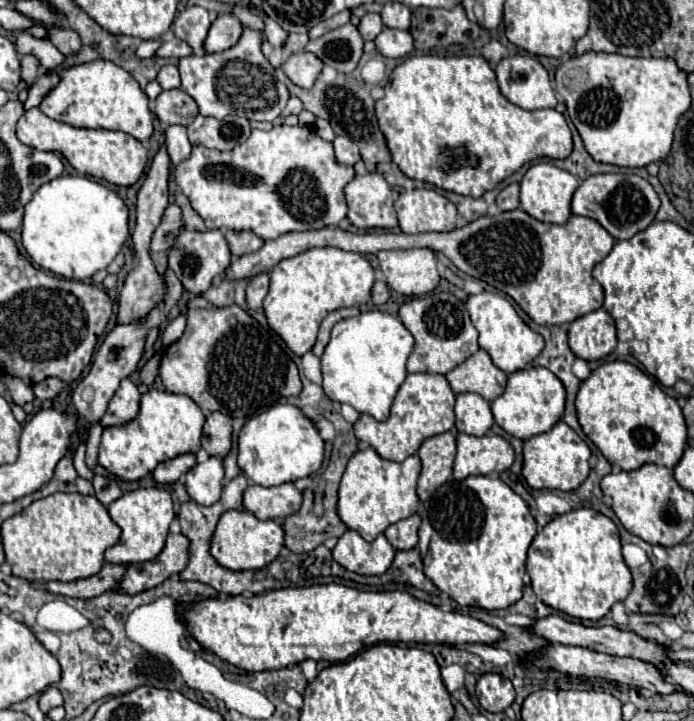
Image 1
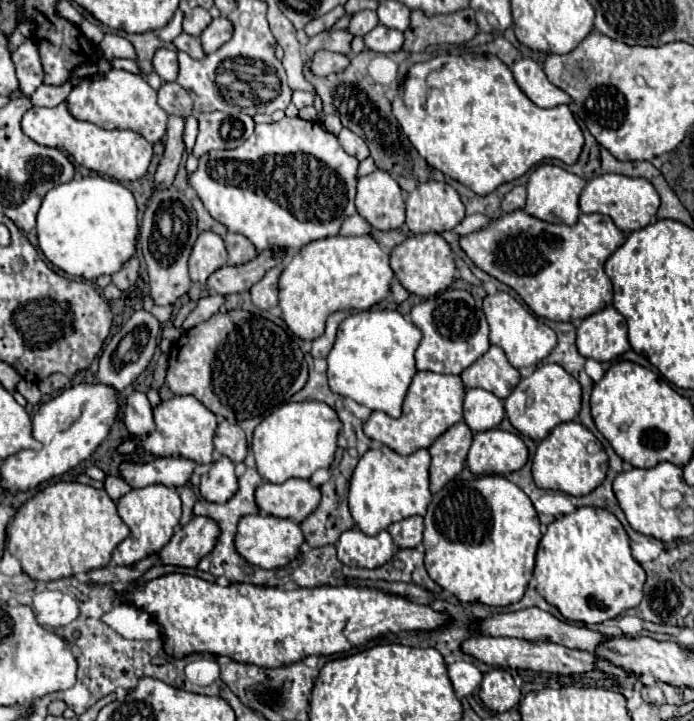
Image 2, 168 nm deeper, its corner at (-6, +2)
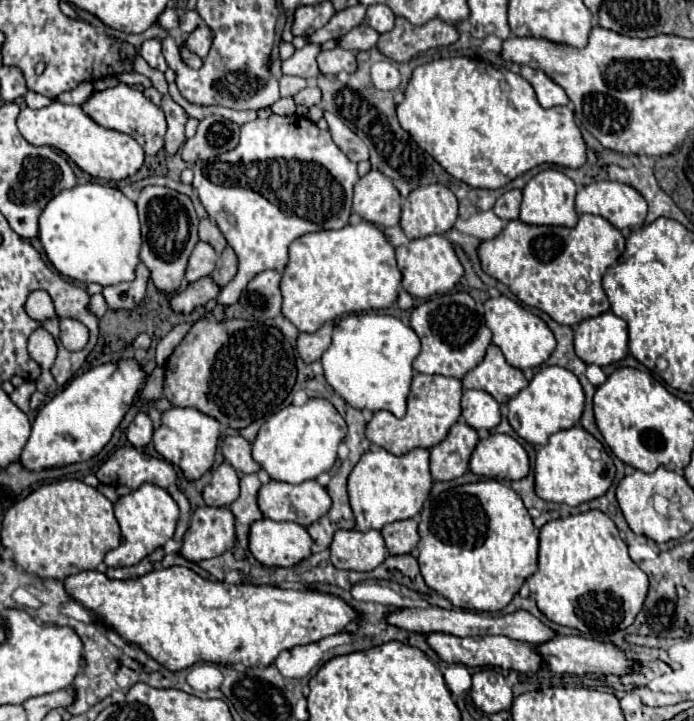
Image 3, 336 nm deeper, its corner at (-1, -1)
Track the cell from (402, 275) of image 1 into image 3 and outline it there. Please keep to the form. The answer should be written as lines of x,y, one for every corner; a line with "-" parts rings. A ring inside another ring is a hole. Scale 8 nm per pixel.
427,235
421,239
413,239
409,241
409,245
397,247
395,255
399,271
403,273
403,289
415,299
429,299
431,295
447,293
463,277
463,267
455,255
455,249
451,241
447,241
443,235

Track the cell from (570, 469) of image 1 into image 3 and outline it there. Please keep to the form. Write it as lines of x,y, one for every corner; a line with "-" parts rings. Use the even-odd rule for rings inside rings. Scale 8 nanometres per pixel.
581,425
557,431
547,445
539,447
535,459
535,493
545,501
567,503
571,507
601,497
613,483
615,465
605,447

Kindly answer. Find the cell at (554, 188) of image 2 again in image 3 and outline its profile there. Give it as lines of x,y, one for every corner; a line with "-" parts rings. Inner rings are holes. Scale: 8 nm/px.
543,169
523,189
523,203
521,203
521,221
529,225
563,225
575,227
577,213
575,213
575,193
577,185
557,169

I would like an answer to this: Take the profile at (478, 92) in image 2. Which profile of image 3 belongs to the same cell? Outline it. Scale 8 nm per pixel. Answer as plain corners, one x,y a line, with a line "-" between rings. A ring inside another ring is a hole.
469,57
437,59
419,65
405,87
403,103
397,105
397,119
415,143
427,151
451,177
475,189
505,187
509,181
541,163
555,163
573,169
585,163
587,147
569,107
543,109
537,103
533,87
521,75

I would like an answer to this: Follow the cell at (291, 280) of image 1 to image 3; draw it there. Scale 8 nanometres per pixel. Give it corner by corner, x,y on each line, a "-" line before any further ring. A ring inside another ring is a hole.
361,221
357,227
347,225
337,231
307,233
289,247
289,263
281,275
283,315
303,333
315,333
323,323
345,313
361,313
369,309
387,309
397,299
401,273
395,263
395,249
385,239
385,233
373,223

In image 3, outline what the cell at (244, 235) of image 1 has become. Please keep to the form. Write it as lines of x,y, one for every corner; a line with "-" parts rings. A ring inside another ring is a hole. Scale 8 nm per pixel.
227,245
225,249
223,249
223,253
219,255
219,261
217,261
217,269
211,273
211,277
223,287
223,285
227,285
233,277
235,277
235,273
237,273
237,267
239,267
239,261
237,261
237,255
235,255
235,251

